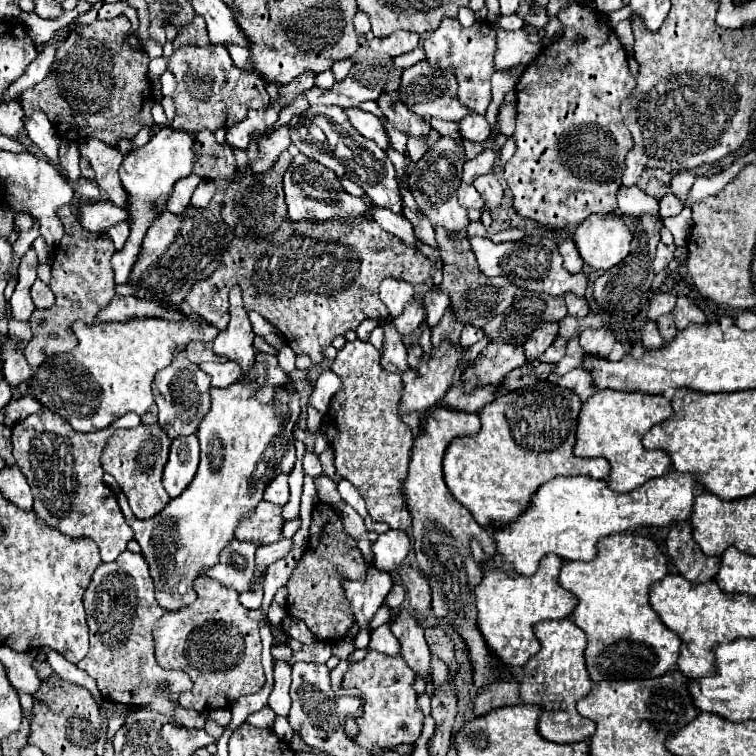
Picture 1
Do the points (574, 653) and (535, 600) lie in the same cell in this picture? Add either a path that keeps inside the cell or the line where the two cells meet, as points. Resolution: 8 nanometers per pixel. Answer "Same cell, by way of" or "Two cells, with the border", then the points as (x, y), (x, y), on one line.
Two cells, with the border (529, 659), (540, 649), (540, 642), (538, 642), (538, 637), (534, 634), (533, 627), (538, 622), (543, 622), (544, 620), (559, 620), (571, 617)

